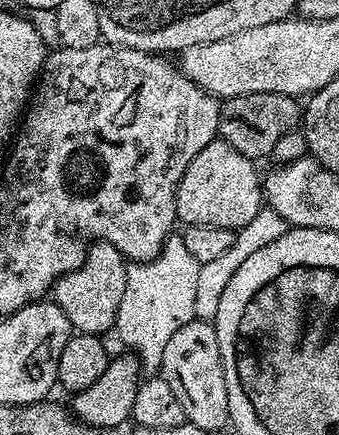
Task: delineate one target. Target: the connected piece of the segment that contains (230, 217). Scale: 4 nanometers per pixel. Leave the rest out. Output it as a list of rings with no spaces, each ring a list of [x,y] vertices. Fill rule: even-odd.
[[[215,139],[188,163],[184,179],[176,191],[178,221],[183,226],[228,227],[239,230],[251,223],[264,208],[264,181],[251,158],[240,155],[236,147]]]

